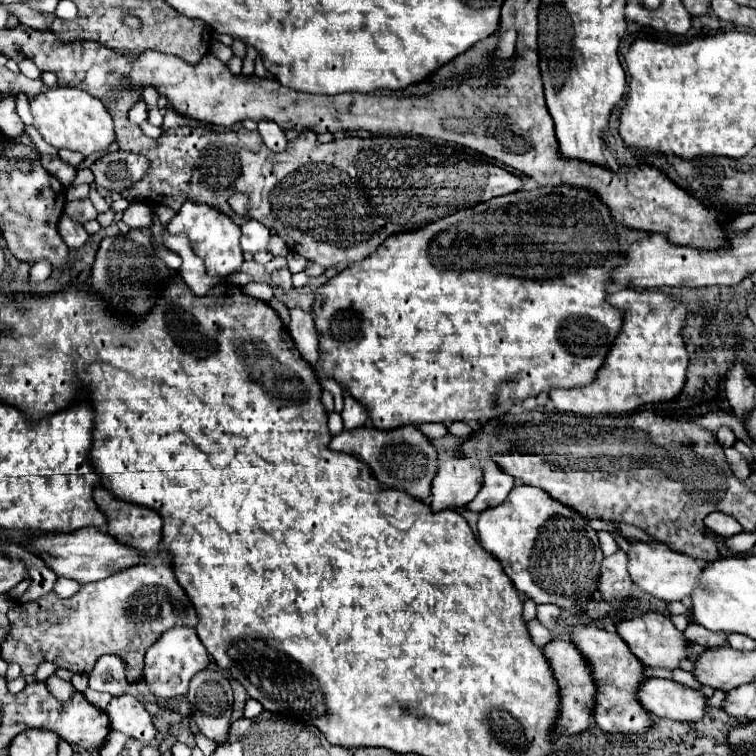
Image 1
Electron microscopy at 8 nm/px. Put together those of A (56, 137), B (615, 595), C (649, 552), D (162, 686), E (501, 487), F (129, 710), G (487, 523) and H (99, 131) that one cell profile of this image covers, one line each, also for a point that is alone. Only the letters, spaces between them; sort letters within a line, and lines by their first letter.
A H
B
C
D
E
F
G

